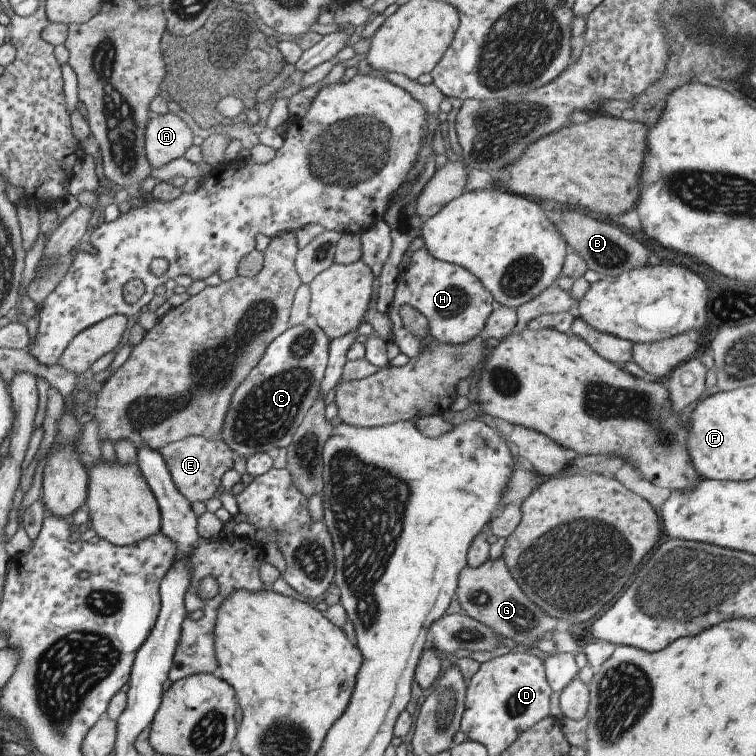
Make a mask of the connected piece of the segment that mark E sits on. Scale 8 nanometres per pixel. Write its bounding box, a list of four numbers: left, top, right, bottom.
[158,435,234,503]

